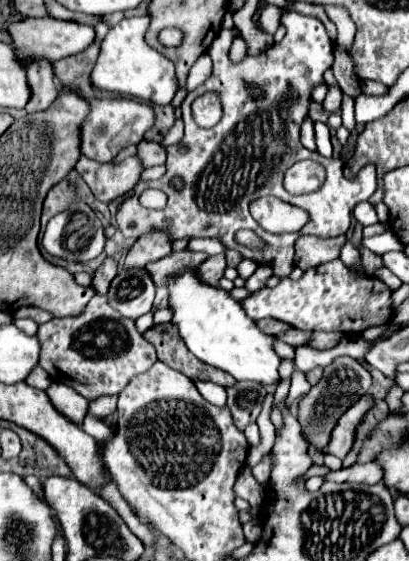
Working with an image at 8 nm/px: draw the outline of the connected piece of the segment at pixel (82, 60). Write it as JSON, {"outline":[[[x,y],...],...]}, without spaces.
{"outline":[[[93,43],[91,47],[87,47],[85,51],[73,55],[73,57],[59,59],[57,63],[53,63],[55,77],[59,77],[65,87],[77,85],[81,89],[81,95],[85,99],[99,97],[101,95],[101,89],[95,87],[95,91],[93,91],[93,85],[89,83],[89,75],[91,75],[93,67],[95,67],[97,55],[99,55],[99,45]]]}

